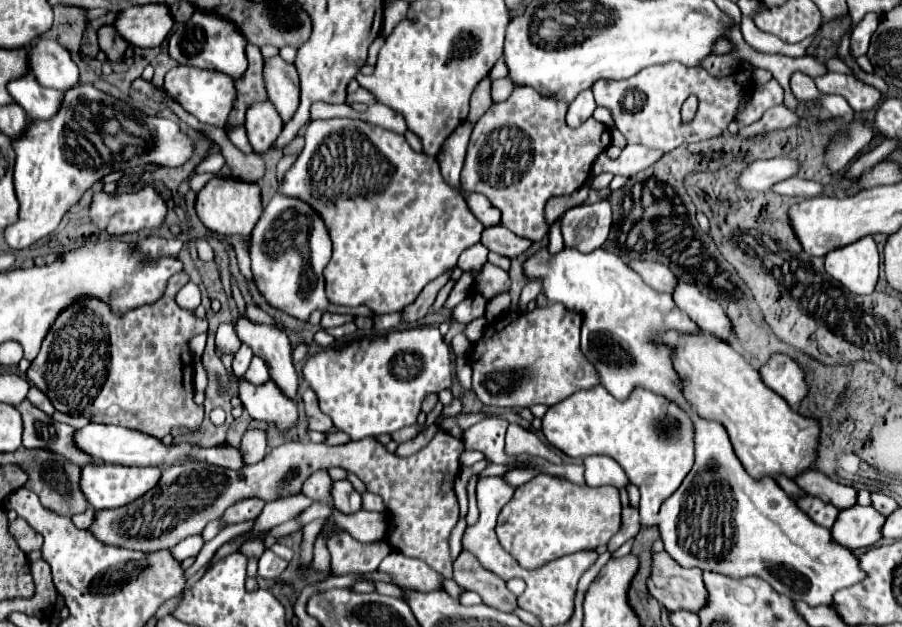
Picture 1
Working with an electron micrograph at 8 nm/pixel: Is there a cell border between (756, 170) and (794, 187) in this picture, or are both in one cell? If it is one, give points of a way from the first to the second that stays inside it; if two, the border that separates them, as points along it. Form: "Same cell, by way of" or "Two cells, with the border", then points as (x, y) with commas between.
Two cells, with the border (770, 190), (770, 188), (773, 188), (776, 184), (783, 182), (785, 179), (790, 179), (791, 177), (798, 176)

